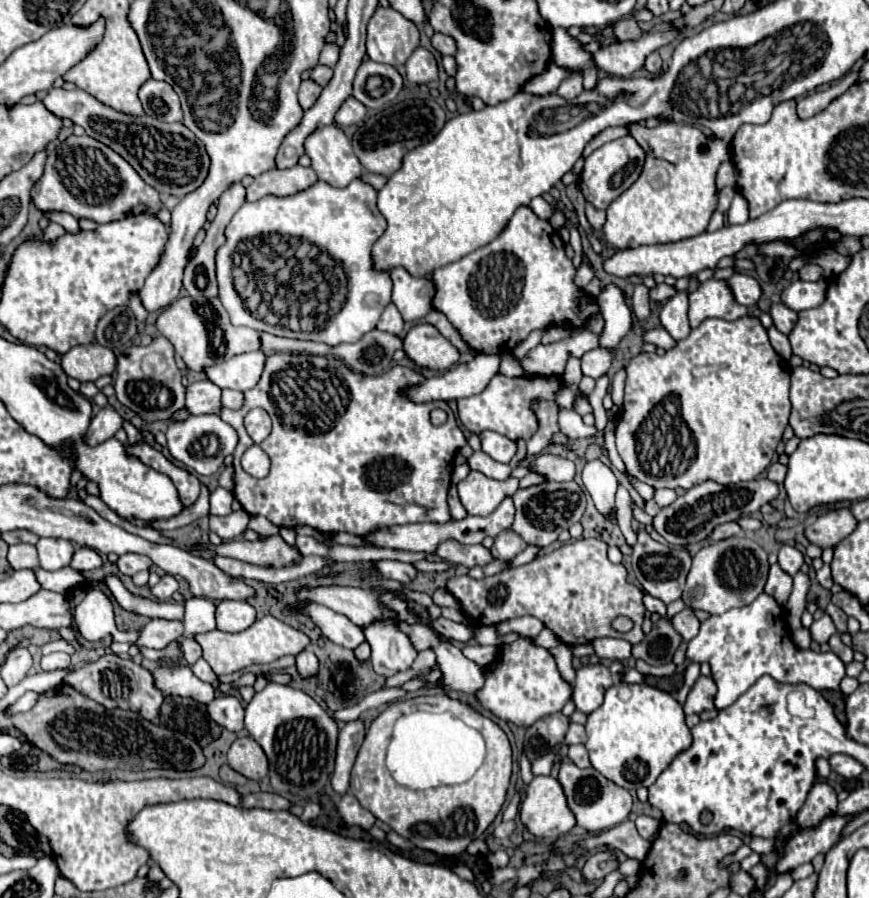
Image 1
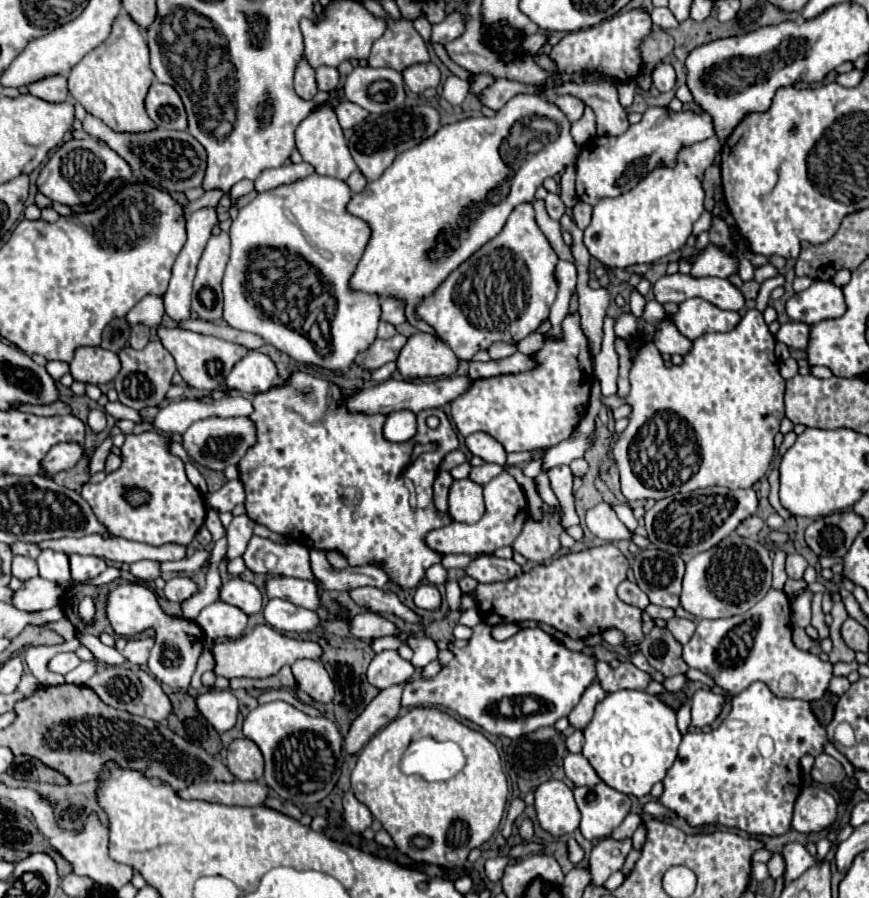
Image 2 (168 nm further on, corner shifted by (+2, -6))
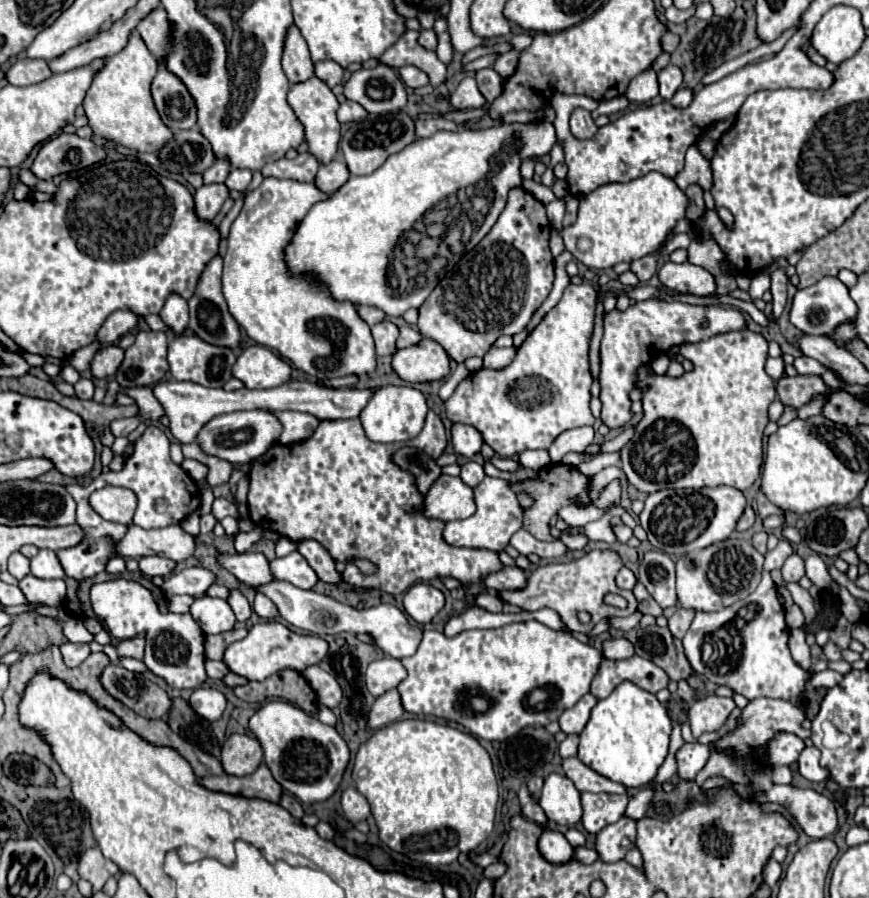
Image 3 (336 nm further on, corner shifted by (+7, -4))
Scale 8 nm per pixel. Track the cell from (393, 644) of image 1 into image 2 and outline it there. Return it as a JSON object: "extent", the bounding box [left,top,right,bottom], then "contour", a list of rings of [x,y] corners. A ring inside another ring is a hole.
{"extent":[367,651,415,689],"contour":[[[381,651],[373,657],[367,669],[367,679],[371,685],[387,689],[391,685],[407,681],[413,673],[415,667],[409,661],[405,661],[397,651]]]}

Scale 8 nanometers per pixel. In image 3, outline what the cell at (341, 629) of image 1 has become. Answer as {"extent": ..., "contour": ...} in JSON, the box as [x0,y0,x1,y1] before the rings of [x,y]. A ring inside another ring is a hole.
{"extent":[252,593,278,619],"contour":[[[256,593],[256,599],[254,599],[254,603],[252,603],[252,609],[254,609],[260,617],[264,617],[264,619],[274,619],[274,617],[278,617],[276,605],[274,605],[266,595],[262,595],[262,593]]]}

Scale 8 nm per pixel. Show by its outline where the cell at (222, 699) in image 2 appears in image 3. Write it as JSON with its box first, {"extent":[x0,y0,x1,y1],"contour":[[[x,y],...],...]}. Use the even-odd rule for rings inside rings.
{"extent":[190,689,226,721],"contour":[[[194,689],[190,697],[190,707],[204,719],[216,721],[226,709],[226,697],[216,689]]]}

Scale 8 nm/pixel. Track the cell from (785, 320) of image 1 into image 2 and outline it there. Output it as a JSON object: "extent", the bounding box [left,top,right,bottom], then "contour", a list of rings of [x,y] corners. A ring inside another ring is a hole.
{"extent":[777,321,809,351],"contour":[[[787,321],[787,323],[783,323],[781,329],[777,331],[777,341],[785,343],[787,347],[801,349],[801,351],[807,347],[807,337],[809,337],[809,325],[807,325],[807,323]]]}

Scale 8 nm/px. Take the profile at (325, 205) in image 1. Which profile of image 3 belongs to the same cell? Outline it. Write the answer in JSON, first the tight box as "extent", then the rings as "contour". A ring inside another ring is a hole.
{"extent":[222,177,376,379],"contour":[[[266,177],[258,189],[250,191],[228,235],[228,249],[224,255],[224,275],[222,275],[224,297],[230,313],[234,315],[238,325],[248,333],[248,337],[252,337],[256,343],[264,347],[274,349],[304,373],[314,375],[318,379],[332,379],[346,375],[362,377],[376,371],[376,353],[374,353],[374,339],[370,327],[358,317],[356,307],[352,303],[334,301],[324,285],[310,283],[306,277],[290,277],[288,267],[284,263],[284,249],[292,239],[298,223],[314,203],[326,197],[330,195],[322,193],[314,183],[300,183],[276,177]]]}

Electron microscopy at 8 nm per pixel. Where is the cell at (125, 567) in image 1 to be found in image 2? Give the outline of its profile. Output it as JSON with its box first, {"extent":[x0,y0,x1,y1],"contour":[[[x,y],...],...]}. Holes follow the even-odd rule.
{"extent":[129,561,159,581],"contour":[[[137,561],[137,563],[131,563],[129,571],[139,581],[153,581],[159,577],[159,563],[157,561]]]}

